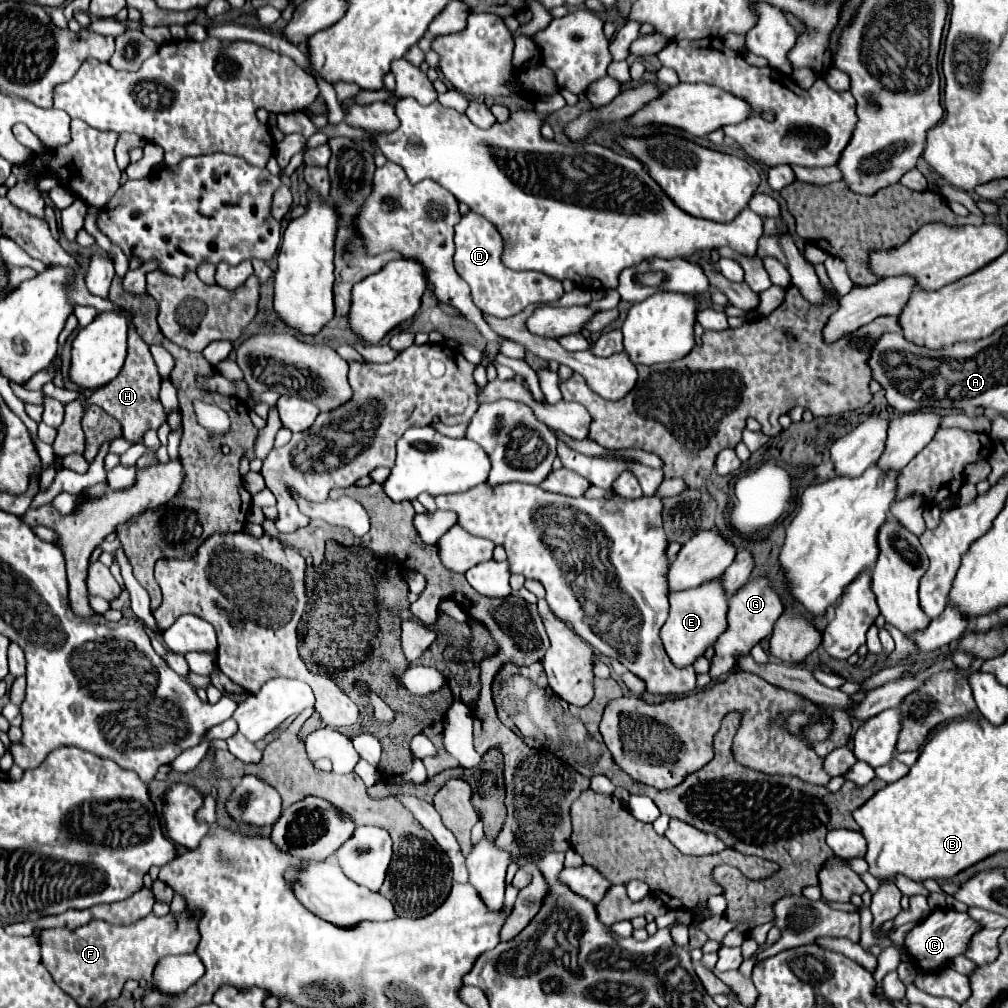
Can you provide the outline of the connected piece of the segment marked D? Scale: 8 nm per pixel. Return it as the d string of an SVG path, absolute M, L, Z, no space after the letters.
M468 212L462 216L462 220L454 226L454 266L456 272L466 280L466 284L472 288L474 304L492 316L498 318L510 318L512 314L518 314L526 308L526 304L546 304L556 302L562 298L564 290L562 284L548 274L540 272L516 272L502 264L502 252L504 252L504 240L500 232L496 232L496 226L488 222L484 216L476 212Z

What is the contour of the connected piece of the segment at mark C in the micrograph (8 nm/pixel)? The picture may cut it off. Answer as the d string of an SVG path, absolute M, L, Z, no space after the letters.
M936 908L920 920L904 938L904 946L910 950L914 960L918 962L920 970L924 972L934 972L942 966L946 966L954 956L962 954L968 948L968 940L972 934L980 930L980 924L976 924L966 912L956 912L952 908Z

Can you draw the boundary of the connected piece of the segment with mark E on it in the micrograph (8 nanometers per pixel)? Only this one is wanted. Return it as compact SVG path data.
M720 578L704 582L704 586L696 586L692 590L670 594L670 616L660 630L670 660L676 666L690 666L698 656L702 656L704 650L712 646L716 638L726 630L726 612L728 600Z

